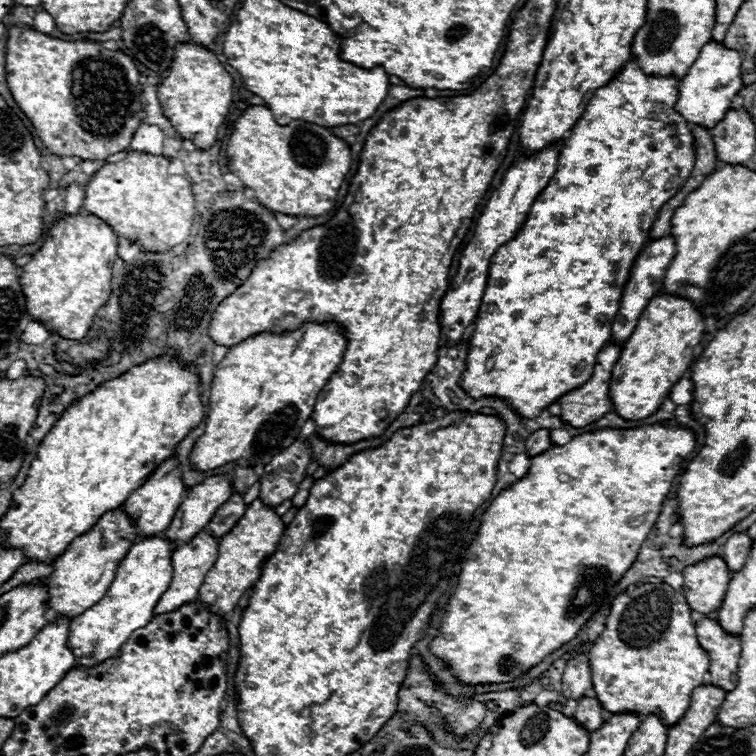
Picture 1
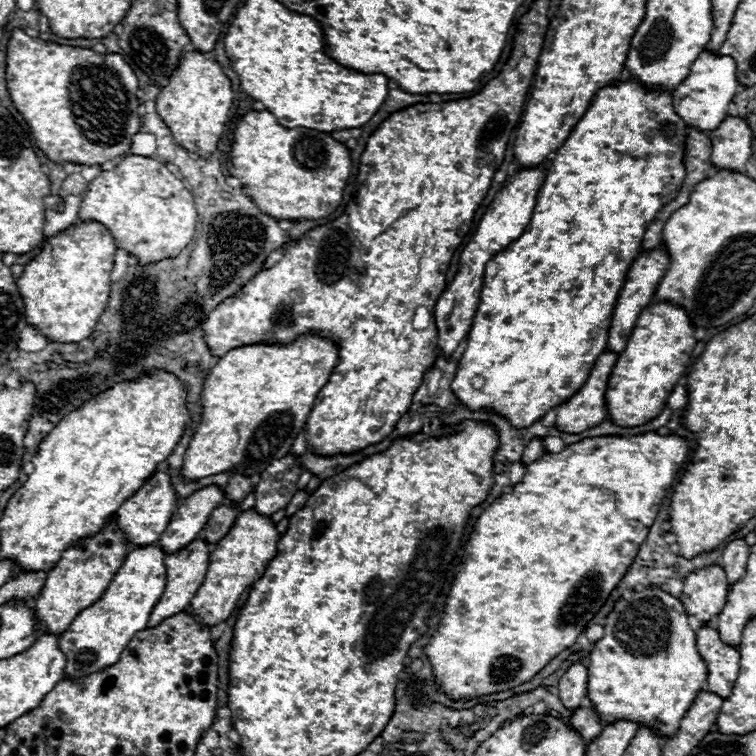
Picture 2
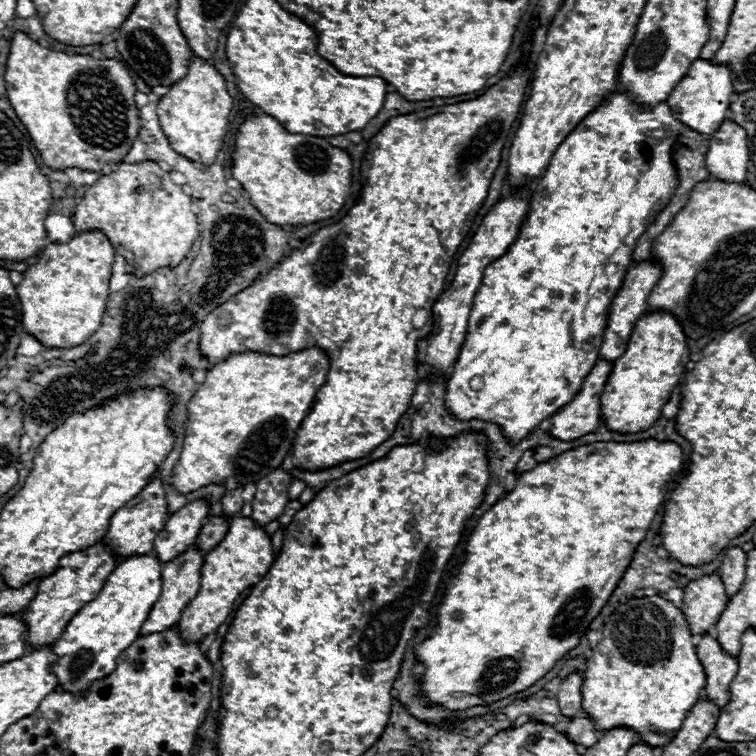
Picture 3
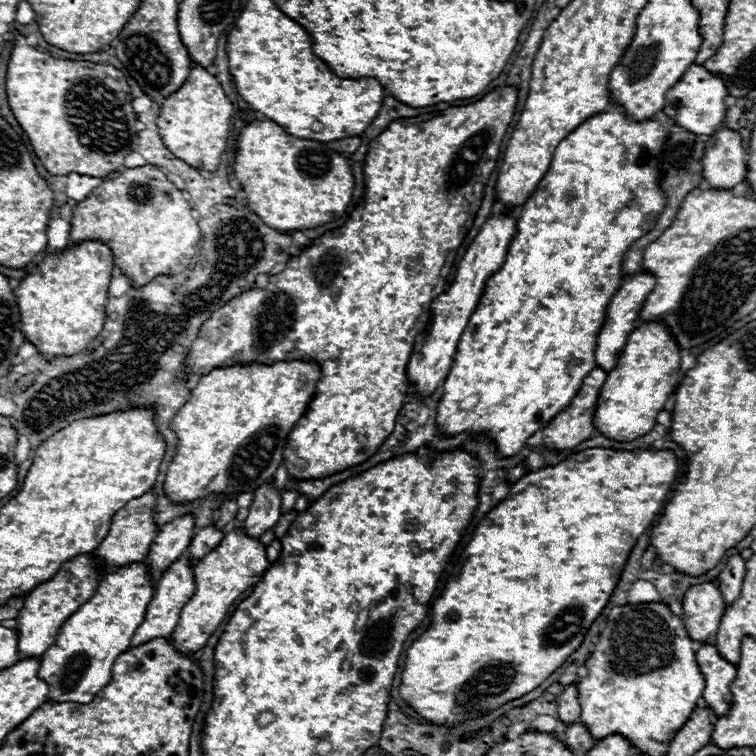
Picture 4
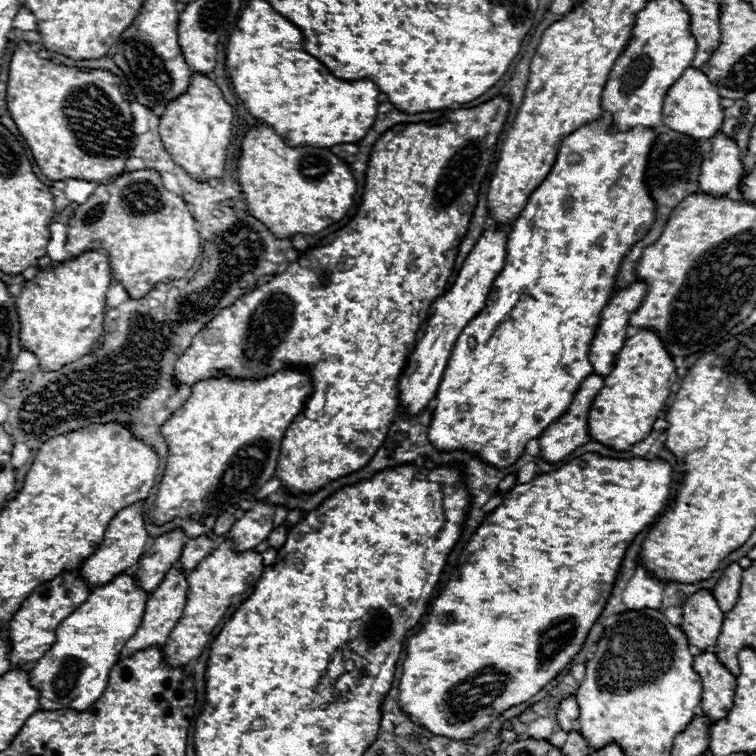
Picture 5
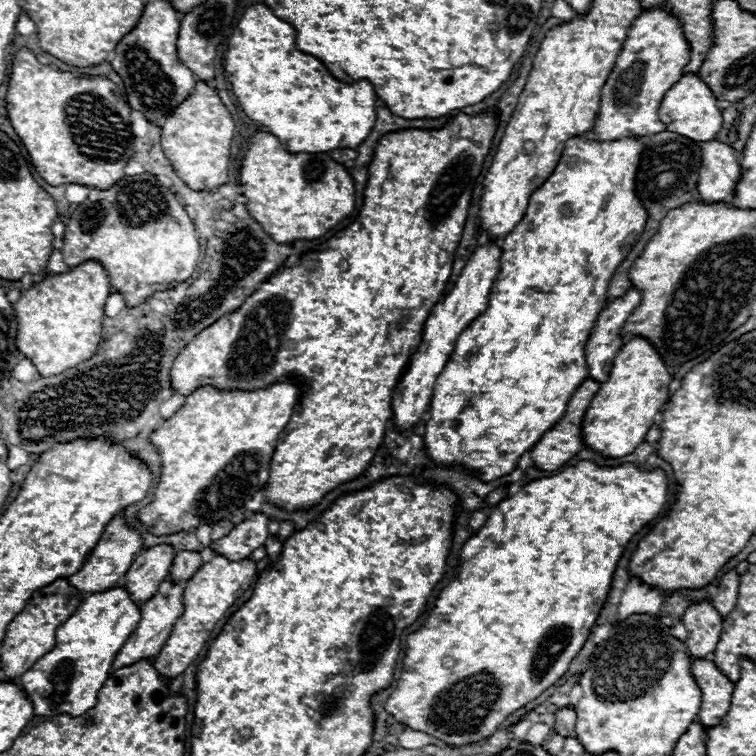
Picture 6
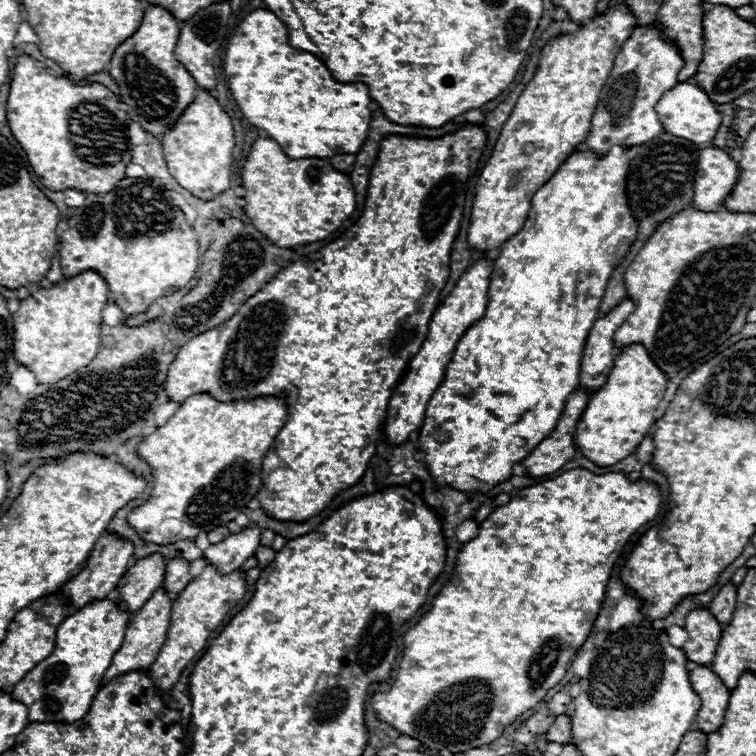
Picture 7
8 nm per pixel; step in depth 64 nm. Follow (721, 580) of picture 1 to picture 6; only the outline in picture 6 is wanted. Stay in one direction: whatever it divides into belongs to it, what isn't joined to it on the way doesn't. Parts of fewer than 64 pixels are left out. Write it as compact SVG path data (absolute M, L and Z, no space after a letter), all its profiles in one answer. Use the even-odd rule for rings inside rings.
M692 604L682 616L682 624L688 630L686 648L690 658L710 658L722 634L722 618L712 604Z

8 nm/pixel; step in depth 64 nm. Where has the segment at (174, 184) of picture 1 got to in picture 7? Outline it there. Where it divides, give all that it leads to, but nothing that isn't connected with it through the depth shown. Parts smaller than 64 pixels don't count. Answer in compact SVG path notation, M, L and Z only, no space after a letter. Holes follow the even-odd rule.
M124 178L116 190L108 194L88 194L86 202L74 210L68 218L68 230L60 236L58 258L62 264L62 278L68 280L84 270L98 272L108 282L110 298L122 310L124 316L144 314L154 300L166 296L172 290L184 288L198 268L198 240L196 232L188 226L180 208L172 198L156 184L146 178Z

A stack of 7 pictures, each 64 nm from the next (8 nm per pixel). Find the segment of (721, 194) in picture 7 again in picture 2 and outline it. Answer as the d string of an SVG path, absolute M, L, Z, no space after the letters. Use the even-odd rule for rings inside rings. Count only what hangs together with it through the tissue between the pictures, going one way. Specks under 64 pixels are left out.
M728 116L708 138L712 142L710 162L714 168L746 172L744 164L752 156L752 130L744 120Z

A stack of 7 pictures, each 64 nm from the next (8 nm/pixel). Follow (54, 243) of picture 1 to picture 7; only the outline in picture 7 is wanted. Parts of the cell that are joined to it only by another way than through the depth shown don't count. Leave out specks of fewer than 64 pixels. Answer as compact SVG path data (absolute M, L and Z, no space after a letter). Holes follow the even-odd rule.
M86 270L84 274L64 280L58 286L52 286L48 290L38 288L34 290L26 300L20 302L18 312L12 314L14 318L14 358L18 364L24 364L34 376L38 384L50 384L66 378L68 374L76 372L82 366L88 366L94 356L98 354L100 346L100 326L102 326L102 310L108 302L108 286L106 282L92 270Z

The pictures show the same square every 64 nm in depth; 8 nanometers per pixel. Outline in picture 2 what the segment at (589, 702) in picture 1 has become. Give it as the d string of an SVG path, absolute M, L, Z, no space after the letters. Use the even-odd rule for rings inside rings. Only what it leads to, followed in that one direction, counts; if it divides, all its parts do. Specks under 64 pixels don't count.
M584 706L584 708L578 708L572 718L570 718L570 728L574 732L578 732L582 736L582 740L586 742L592 742L600 732L602 732L602 724L596 716L596 712L590 708L590 706Z

